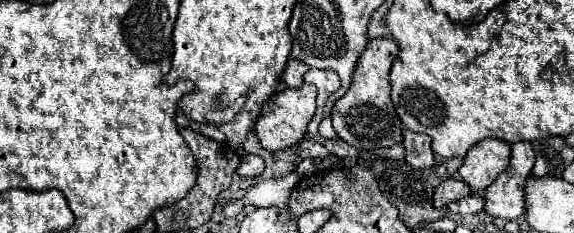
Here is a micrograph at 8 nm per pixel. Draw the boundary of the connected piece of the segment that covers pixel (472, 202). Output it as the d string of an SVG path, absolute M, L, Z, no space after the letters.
M471 193L469 197L459 199L459 201L451 203L451 205L449 205L449 211L451 211L451 213L455 213L455 215L479 213L479 211L483 211L483 205L485 205L485 199L483 199L483 197L479 197L479 195L475 195L475 193Z

